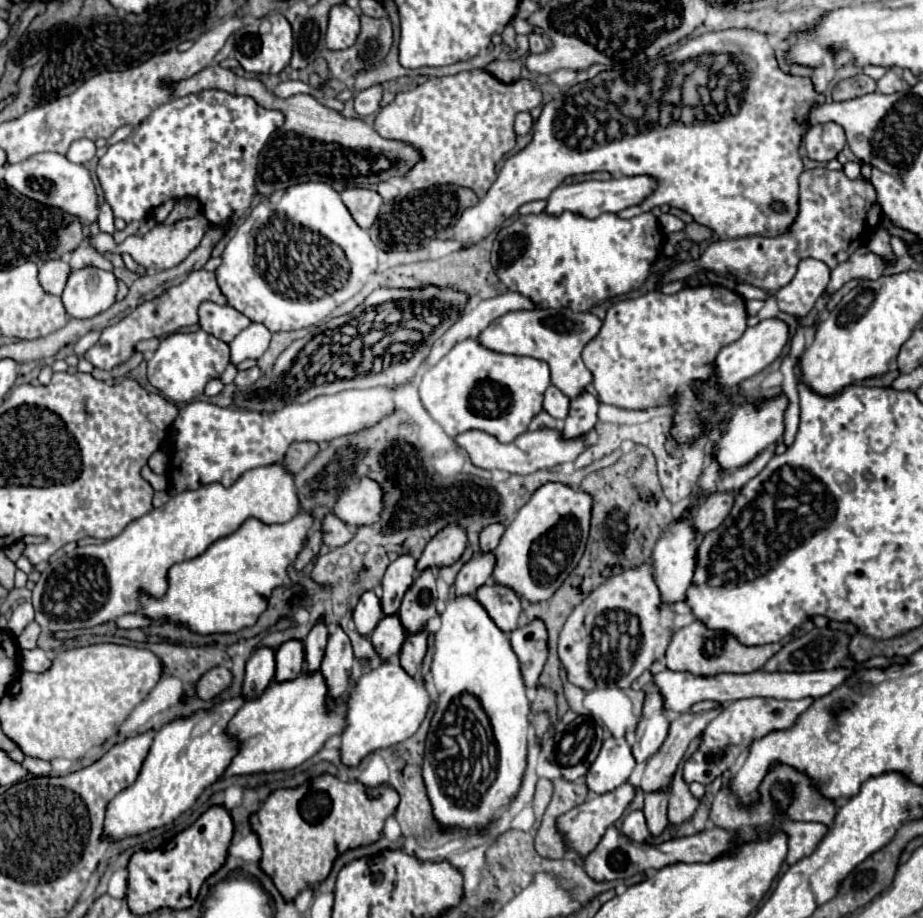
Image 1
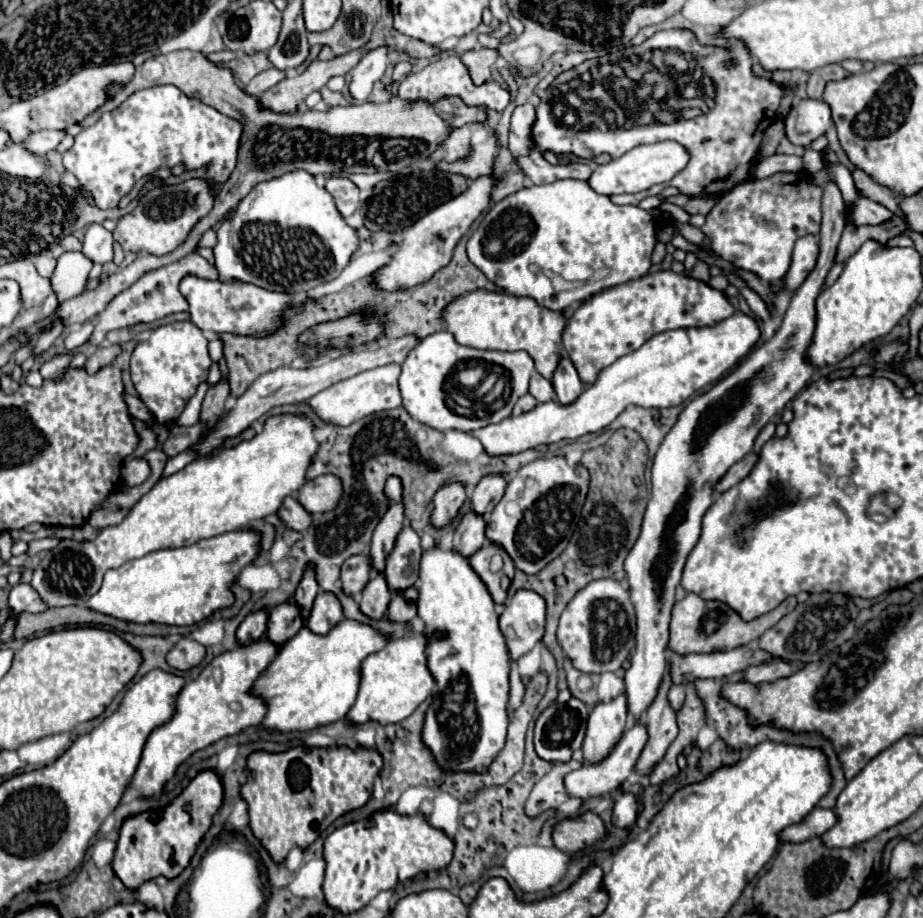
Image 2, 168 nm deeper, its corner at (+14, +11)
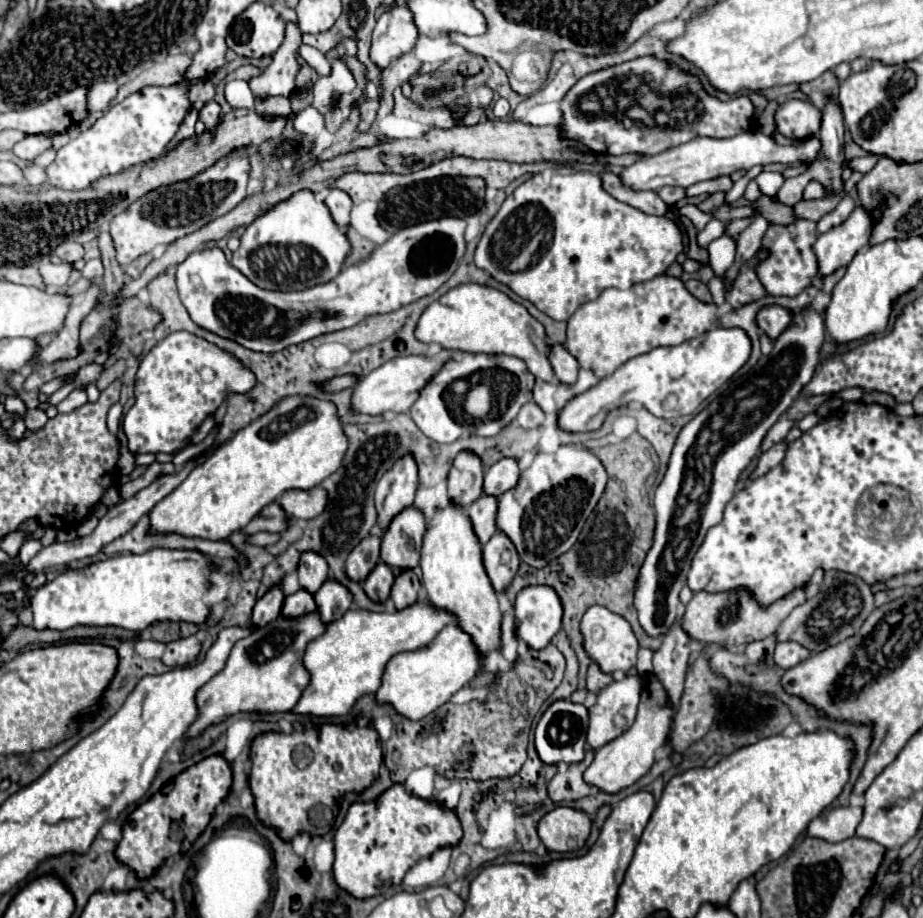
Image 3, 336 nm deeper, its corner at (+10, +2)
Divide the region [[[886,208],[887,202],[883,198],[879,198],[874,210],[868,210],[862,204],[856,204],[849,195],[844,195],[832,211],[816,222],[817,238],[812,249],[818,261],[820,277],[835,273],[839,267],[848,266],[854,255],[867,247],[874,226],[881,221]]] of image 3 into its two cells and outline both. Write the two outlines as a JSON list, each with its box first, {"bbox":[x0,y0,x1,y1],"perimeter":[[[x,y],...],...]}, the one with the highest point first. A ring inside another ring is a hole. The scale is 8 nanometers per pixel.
[{"bbox":[816,195,857,236],"perimeter":[[[844,195],[844,197],[840,199],[840,203],[838,203],[832,211],[826,213],[824,217],[816,222],[817,236],[822,235],[822,233],[827,233],[832,227],[843,223],[856,206],[857,204],[849,195]]]},{"bbox":[812,198,887,277],"perimeter":[[[879,198],[879,203],[874,210],[865,209],[862,204],[857,204],[843,223],[832,227],[827,233],[822,233],[822,235],[817,236],[812,249],[818,261],[820,277],[835,273],[839,267],[848,266],[854,255],[856,255],[860,249],[867,247],[874,226],[881,221],[886,208],[887,202],[883,198]]]}]

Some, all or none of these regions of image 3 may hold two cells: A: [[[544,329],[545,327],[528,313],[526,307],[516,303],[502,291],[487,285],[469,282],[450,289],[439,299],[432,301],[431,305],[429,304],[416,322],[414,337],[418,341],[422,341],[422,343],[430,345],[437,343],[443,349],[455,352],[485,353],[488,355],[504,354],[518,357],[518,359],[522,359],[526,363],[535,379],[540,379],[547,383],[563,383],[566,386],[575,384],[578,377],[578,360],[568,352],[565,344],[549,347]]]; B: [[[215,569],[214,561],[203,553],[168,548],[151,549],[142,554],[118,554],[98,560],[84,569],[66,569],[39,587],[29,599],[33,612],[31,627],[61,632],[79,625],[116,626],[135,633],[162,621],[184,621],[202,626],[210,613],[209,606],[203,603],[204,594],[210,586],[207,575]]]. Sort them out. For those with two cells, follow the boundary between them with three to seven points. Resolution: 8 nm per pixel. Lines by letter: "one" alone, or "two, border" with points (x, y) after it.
A: two, border (549, 347), (547, 359), (556, 381)
B: one

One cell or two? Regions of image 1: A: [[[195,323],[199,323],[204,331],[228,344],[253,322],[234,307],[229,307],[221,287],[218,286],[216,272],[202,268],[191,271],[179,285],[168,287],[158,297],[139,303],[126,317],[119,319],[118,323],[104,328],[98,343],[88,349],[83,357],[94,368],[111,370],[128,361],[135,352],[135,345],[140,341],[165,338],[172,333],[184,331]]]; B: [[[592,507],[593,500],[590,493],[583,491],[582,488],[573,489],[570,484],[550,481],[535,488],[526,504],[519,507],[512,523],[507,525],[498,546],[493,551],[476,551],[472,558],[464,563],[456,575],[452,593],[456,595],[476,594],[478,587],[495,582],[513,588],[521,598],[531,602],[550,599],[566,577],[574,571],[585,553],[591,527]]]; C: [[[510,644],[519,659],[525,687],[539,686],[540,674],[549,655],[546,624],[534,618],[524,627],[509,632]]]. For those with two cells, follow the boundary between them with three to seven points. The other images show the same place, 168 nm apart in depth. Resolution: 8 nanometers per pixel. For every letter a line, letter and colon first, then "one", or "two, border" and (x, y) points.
A: two, border (226, 304), (216, 303), (209, 299), (203, 300), (197, 307), (199, 322)
B: two, border (493, 551), (495, 561), (491, 574), (493, 581)
C: one

